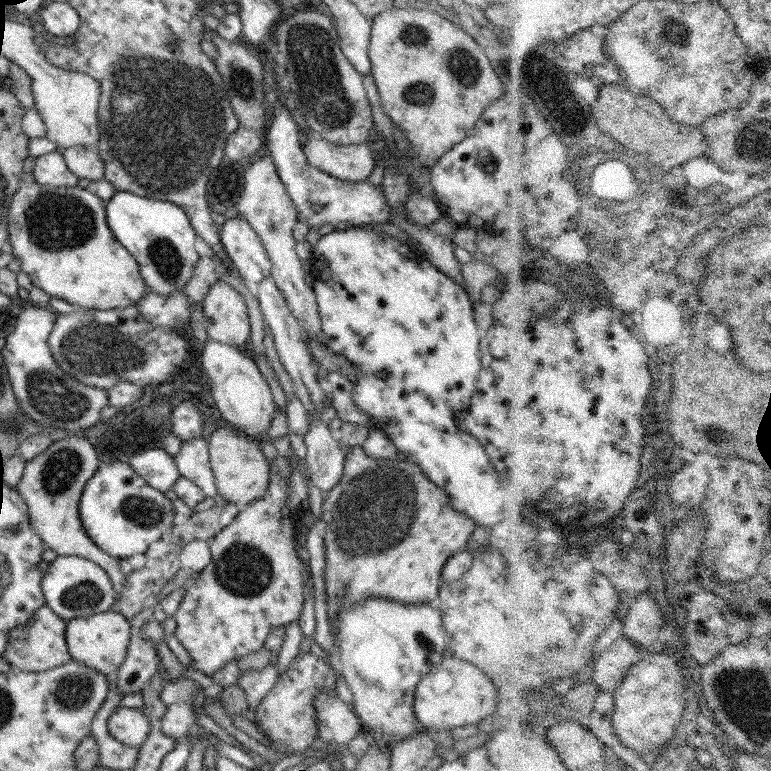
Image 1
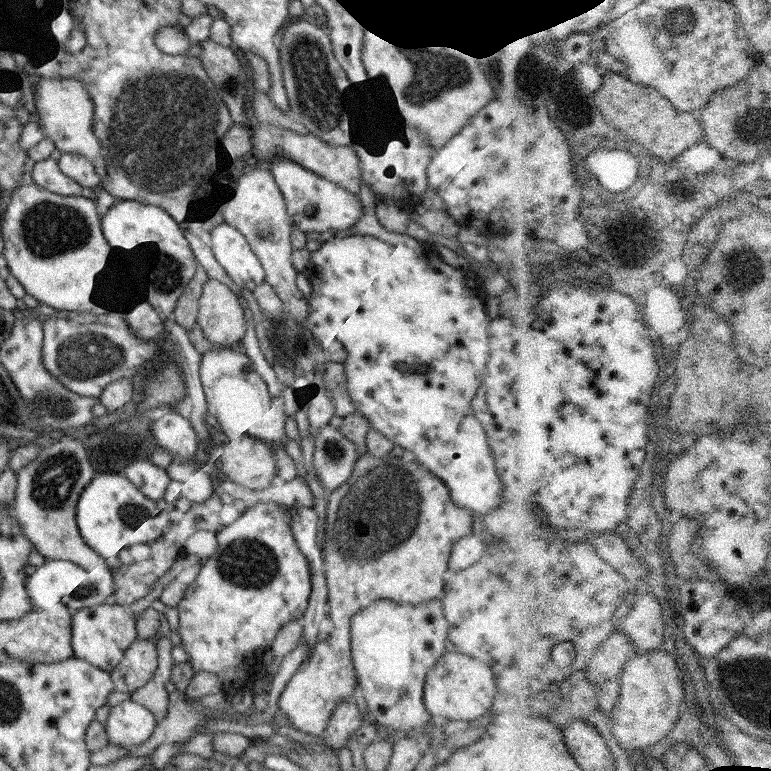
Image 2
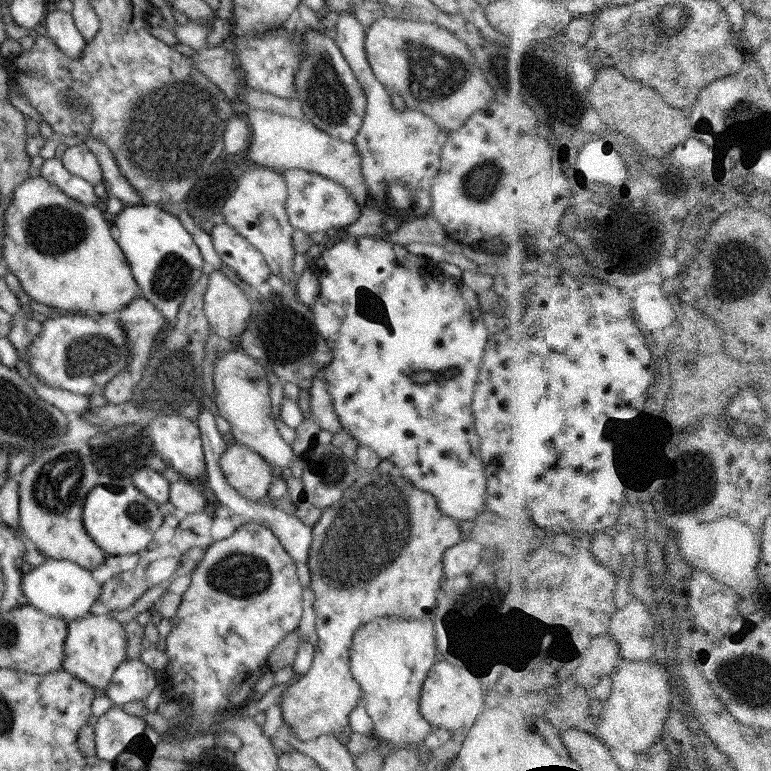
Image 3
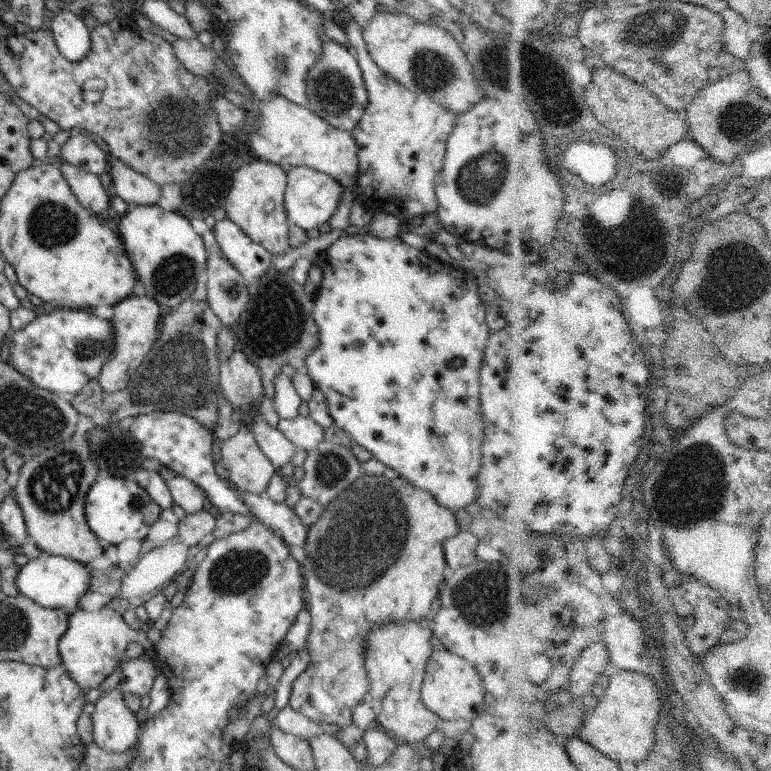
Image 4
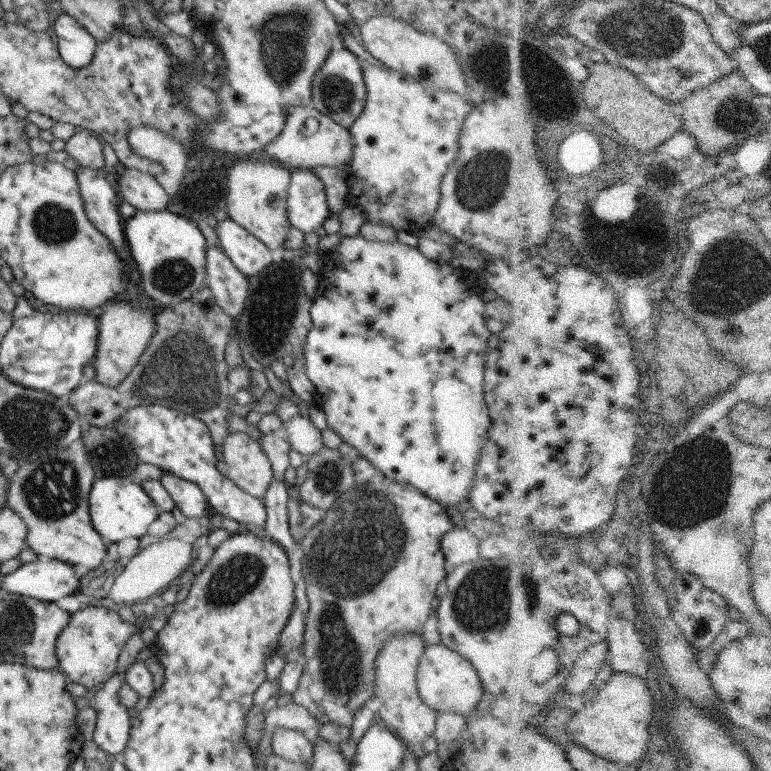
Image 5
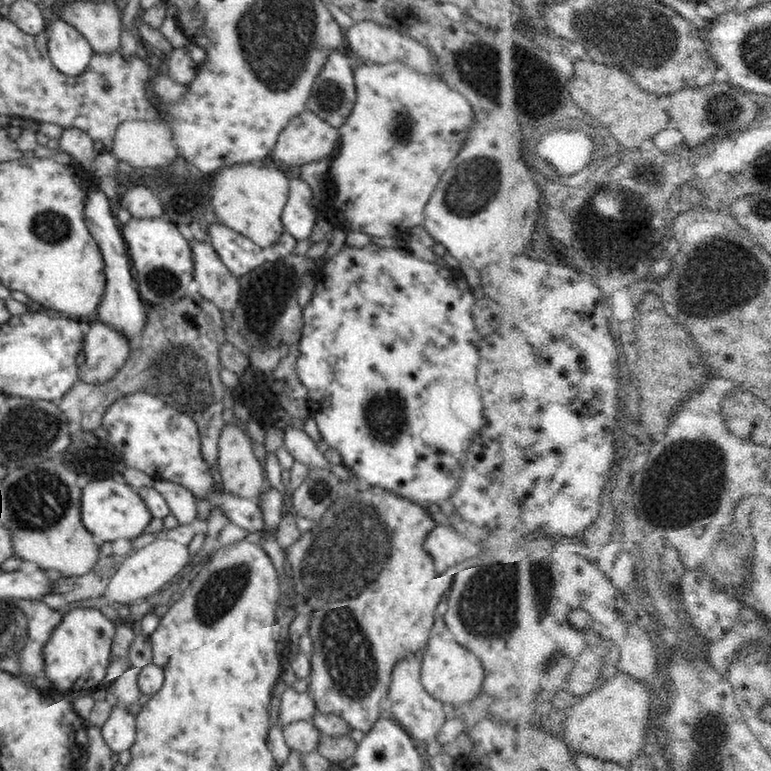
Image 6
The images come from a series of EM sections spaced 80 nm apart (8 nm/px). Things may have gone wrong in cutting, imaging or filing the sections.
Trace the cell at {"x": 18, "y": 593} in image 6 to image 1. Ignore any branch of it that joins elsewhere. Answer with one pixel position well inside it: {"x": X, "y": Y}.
{"x": 75, "y": 588}

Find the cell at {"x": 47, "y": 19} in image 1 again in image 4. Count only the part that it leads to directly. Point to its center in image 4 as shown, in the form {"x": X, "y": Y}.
{"x": 73, "y": 38}

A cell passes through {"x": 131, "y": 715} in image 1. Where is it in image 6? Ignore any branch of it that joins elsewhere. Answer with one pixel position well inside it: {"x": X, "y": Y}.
{"x": 119, "y": 732}

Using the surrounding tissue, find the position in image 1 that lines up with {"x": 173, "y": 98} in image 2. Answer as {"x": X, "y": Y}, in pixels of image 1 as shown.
{"x": 179, "y": 92}

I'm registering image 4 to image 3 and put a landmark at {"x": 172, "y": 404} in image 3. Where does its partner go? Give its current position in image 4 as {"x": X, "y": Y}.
{"x": 173, "y": 398}

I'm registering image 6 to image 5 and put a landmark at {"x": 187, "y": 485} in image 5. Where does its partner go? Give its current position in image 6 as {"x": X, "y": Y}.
{"x": 179, "y": 488}

